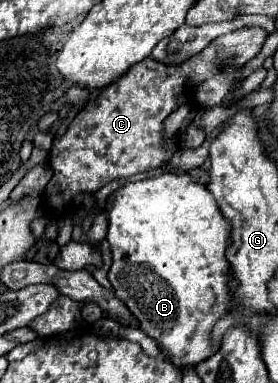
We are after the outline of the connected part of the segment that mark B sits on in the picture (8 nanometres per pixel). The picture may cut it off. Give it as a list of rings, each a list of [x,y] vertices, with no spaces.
[[[167,173],[135,183],[127,183],[107,201],[111,247],[109,281],[115,289],[115,297],[121,299],[131,315],[139,321],[139,329],[157,341],[163,355],[179,367],[197,367],[219,351],[213,345],[213,325],[229,311],[229,261],[225,249],[229,247],[229,221],[221,217],[217,203],[209,189],[195,183],[187,173]]]

